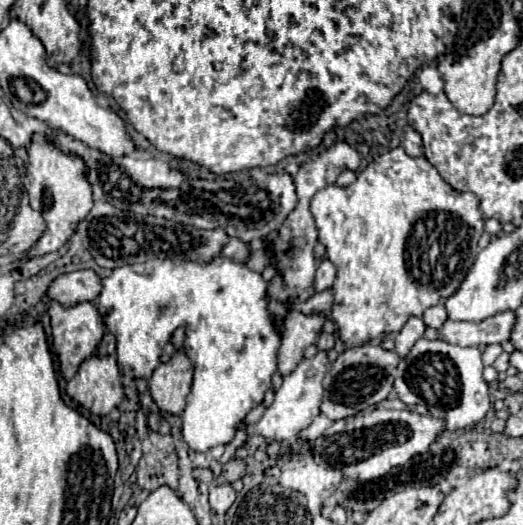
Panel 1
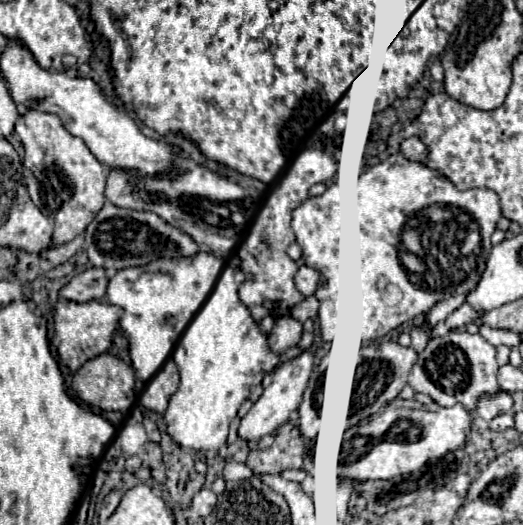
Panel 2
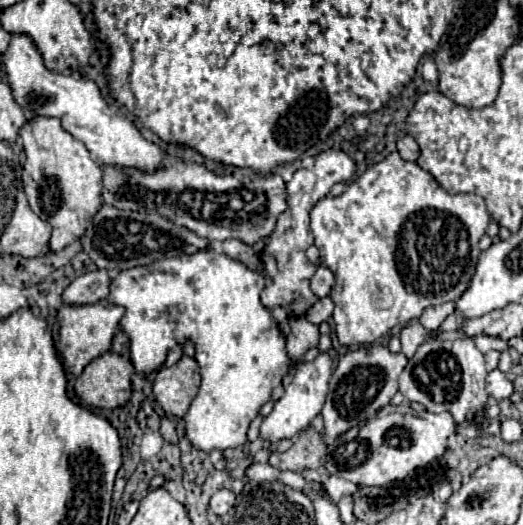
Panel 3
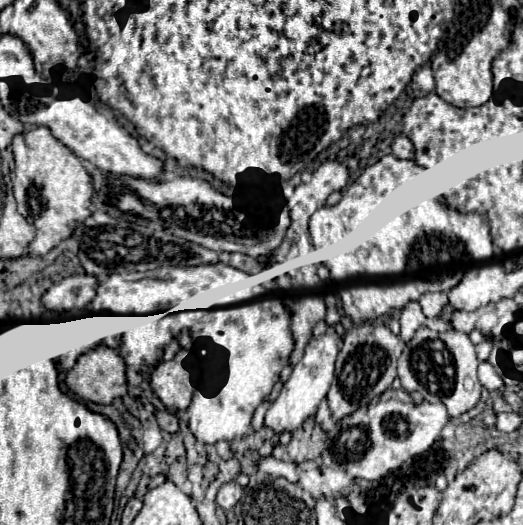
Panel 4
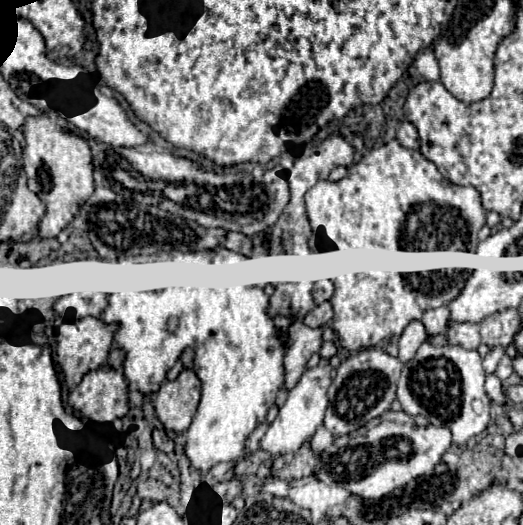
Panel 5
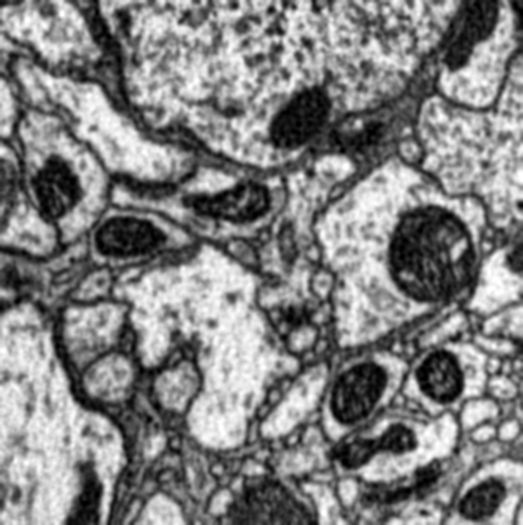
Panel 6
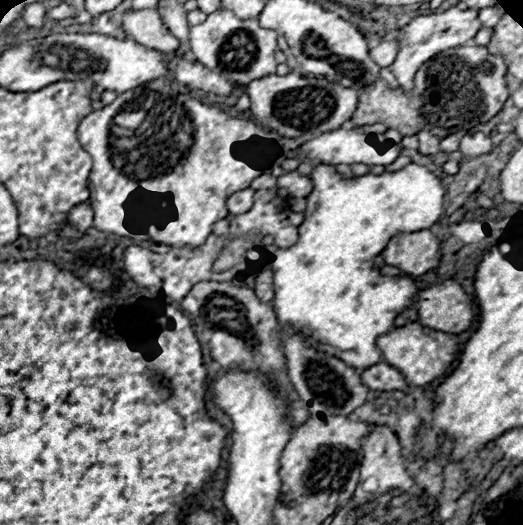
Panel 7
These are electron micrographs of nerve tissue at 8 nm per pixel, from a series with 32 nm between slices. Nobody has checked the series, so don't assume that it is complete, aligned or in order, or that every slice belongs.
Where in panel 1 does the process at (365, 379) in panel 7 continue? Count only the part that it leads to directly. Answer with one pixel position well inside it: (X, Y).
(84, 285)

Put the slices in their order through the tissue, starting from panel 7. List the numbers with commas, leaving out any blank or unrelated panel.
7, 6, 2, 3, 4, 5, 1

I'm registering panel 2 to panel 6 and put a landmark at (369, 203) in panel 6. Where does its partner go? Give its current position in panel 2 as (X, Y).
(367, 203)

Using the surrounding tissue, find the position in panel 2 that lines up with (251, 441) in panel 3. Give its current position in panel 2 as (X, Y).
(231, 441)

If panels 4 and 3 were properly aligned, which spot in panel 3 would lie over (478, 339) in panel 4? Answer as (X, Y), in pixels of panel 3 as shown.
(485, 344)

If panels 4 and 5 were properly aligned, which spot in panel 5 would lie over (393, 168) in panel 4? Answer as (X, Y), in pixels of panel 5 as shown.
(399, 156)

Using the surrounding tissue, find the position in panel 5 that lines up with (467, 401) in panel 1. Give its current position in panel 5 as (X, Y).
(469, 413)

